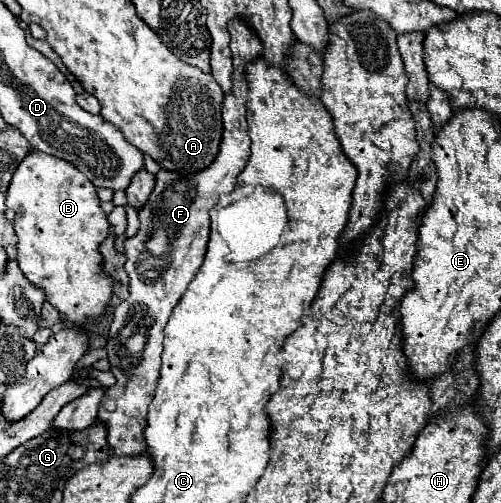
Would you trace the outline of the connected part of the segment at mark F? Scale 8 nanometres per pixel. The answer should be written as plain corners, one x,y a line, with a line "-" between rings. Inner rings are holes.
233,19
229,25
229,35
231,35
231,55
233,55
233,79
231,79
231,91
225,93
223,99
223,139
221,139
221,151
215,159
215,163
207,169
203,169
201,173
195,175
181,175
181,173
171,173
171,171
159,171
157,173
157,185
147,201
147,205
139,211
139,219
141,219
141,229
139,235
133,239
125,241
125,255
127,255
127,263
125,263
125,271
131,279
131,295
115,309
115,317
111,323
111,333
109,333
109,343
107,343
107,353
109,353
109,361
111,361
111,373
115,375
117,383
113,387
109,387
101,399
101,407
99,407
99,415
97,419
107,427
107,441
113,447
115,455
137,455
143,453
147,449
147,443
143,439
143,429
147,427
147,407
149,401
155,395
155,387
157,387
157,379
159,379
159,357
163,351
163,329
171,317
173,307
179,303
179,299
183,297
187,285
191,283
191,279
195,277
195,273
199,271
203,257
205,257
205,245
209,241
209,215
207,211
215,205
215,197
221,193
231,193
235,189
237,183
237,175
245,169
245,163
249,159
249,135
247,135
247,119
245,119
245,103
247,103
247,83
243,79
245,75
245,65
247,61
259,57
263,53
263,45
261,39
257,37
257,33
249,27
247,21
243,19
-
109,403
113,403
113,411
107,411
105,407
109,407

